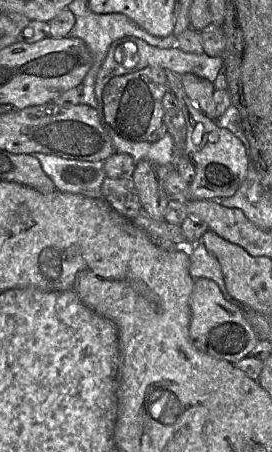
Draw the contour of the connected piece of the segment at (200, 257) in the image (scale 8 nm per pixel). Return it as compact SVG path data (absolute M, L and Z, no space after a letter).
M202 243L190 246L189 273L195 281L199 278L213 280L217 283L223 297L226 297L230 303L238 307L245 306L228 293L218 260L213 254L207 251L205 245Z

